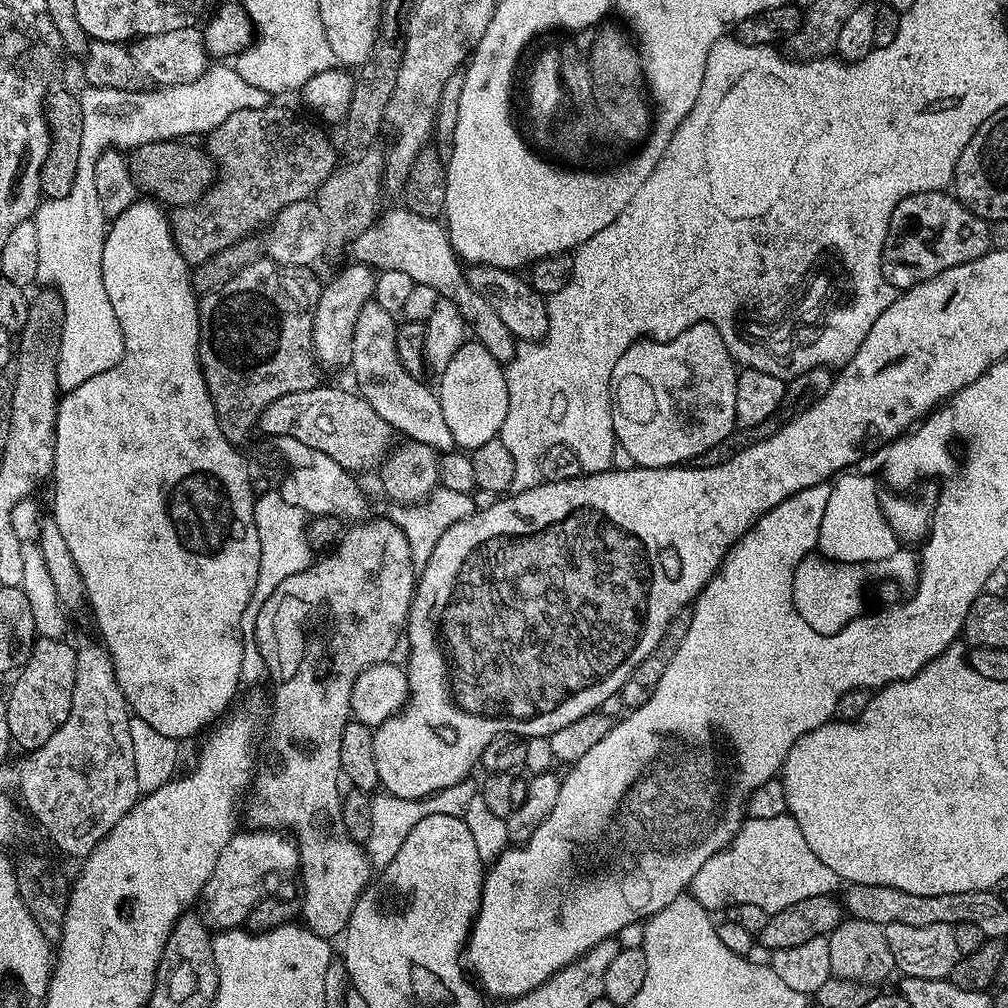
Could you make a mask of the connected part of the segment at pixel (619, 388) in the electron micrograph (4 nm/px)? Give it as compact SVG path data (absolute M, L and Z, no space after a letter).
M695 324L687 328L678 338L673 340L653 340L645 338L637 340L632 344L622 358L618 358L618 363L614 366L612 375L612 417L614 418L614 434L619 451L629 456L633 465L641 468L675 468L677 466L687 465L698 454L710 450L710 446L718 446L722 438L726 438L737 427L736 411L734 410L734 394L736 393L736 377L738 375L738 365L728 352L726 342L722 334L712 324Z

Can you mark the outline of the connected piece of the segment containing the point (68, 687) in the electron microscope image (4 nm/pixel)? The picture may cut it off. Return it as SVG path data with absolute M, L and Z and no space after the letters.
M39 637L28 653L28 661L19 669L12 689L6 693L6 722L10 726L12 743L17 749L31 750L50 742L58 726L62 726L70 714L76 677L76 648L68 643L67 639Z

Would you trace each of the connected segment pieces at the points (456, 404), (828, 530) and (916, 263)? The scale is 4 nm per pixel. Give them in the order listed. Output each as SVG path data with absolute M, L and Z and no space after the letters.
M475 338L469 339L439 375L438 395L442 415L457 445L464 450L473 450L497 439L503 433L508 413L508 383L504 368L490 355L490 350L486 350L486 346L479 344Z
M848 470L833 479L817 540L817 551L823 559L841 565L874 566L898 551L900 545L883 514L879 491L879 483L871 473Z
M947 191L919 192L898 202L890 218L880 265L888 284L903 290L942 274L942 270L982 258L991 248L989 221L974 215Z

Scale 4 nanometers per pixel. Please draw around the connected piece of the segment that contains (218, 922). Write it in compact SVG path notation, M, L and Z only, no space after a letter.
M244 830L222 846L222 854L218 854L218 862L214 862L214 870L200 892L198 914L204 919L204 924L210 930L239 928L245 923L260 901L262 889L260 883L271 872L295 873L300 867L300 849L296 847L295 839L288 840L280 830Z

